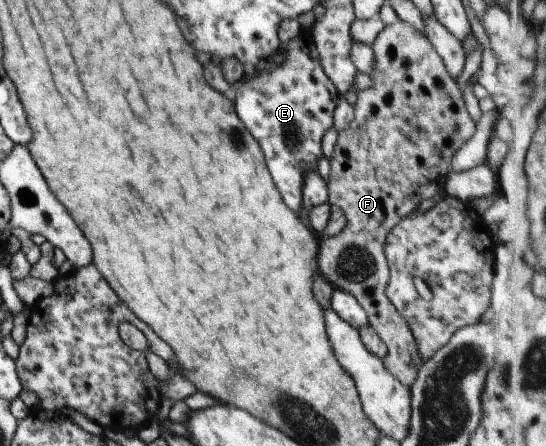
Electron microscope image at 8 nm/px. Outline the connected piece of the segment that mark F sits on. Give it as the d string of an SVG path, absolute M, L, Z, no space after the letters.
M399 20L384 25L378 37L370 44L374 49L372 85L360 90L356 96L354 121L337 133L336 145L330 157L331 171L328 177L328 202L342 209L348 223L342 233L334 237L322 235L318 239L317 271L336 290L351 293L367 311L369 324L387 347L383 363L392 376L410 388L423 364L418 346L406 320L386 297L389 267L384 247L390 231L416 210L422 201L422 185L434 182L438 191L449 174L452 157L474 135L476 125L466 110L463 94L456 80L448 73L442 57L425 33L420 33L406 21Z

